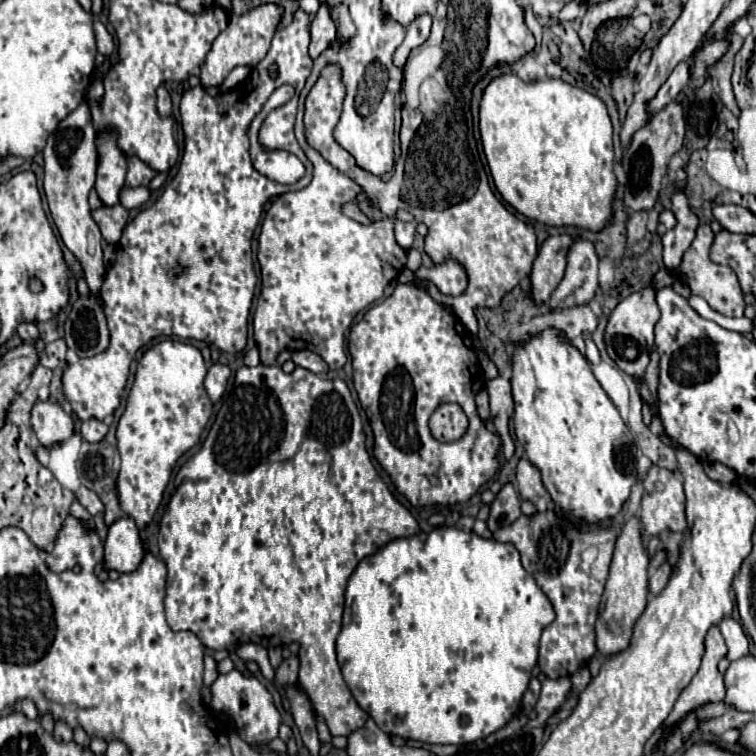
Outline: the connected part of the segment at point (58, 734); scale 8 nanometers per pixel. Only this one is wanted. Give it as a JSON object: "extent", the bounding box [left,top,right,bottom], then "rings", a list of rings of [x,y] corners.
{"extent":[53,721,73,741],"rings":[[[55,721],[55,731],[53,731],[53,735],[55,735],[55,739],[71,741],[73,731],[71,731],[71,727],[69,727],[65,721]]]}

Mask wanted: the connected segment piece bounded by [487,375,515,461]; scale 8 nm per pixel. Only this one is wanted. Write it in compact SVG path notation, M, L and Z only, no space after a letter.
M501 375L495 379L489 379L487 391L489 391L489 403L491 403L491 419L495 423L497 435L503 445L503 457L505 461L509 461L515 453L515 445L509 435L509 417L513 415L513 395L511 395L509 379Z

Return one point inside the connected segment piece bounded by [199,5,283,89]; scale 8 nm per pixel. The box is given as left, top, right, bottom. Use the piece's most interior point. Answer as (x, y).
(246, 41)

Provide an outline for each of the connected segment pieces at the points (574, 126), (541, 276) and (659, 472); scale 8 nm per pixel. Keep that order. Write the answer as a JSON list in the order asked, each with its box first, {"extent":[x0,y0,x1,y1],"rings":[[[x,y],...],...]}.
[{"extent":[479,73,617,231],"rings":[[[503,73],[483,89],[479,133],[497,191],[527,219],[555,227],[575,225],[591,231],[599,231],[611,219],[611,201],[617,189],[613,173],[613,129],[607,107],[597,95],[553,77],[523,81],[515,73]]]},{"extent":[531,235,573,303],"rings":[[[571,235],[547,237],[539,249],[539,255],[533,263],[531,271],[531,287],[535,303],[543,303],[549,299],[553,289],[559,285],[567,265],[567,251],[573,245]]]},{"extent":[639,465,687,537],"rings":[[[653,465],[649,469],[649,475],[645,479],[645,491],[643,491],[643,501],[641,501],[641,513],[639,513],[639,519],[643,523],[643,535],[645,537],[653,537],[653,535],[659,535],[661,531],[669,529],[669,531],[683,533],[687,529],[687,520],[685,514],[685,493],[683,493],[683,481],[679,479],[677,473],[669,471],[669,469],[663,469],[663,467],[657,467]]]}]

